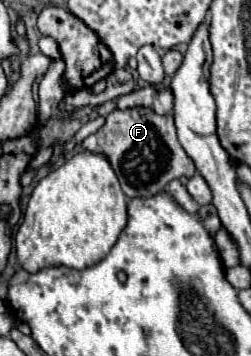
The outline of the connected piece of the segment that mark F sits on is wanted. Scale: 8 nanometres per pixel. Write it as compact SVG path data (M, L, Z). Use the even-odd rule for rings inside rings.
M126 109L112 111L106 117L104 127L88 135L82 141L82 147L90 153L100 153L112 165L122 191L128 199L134 197L154 197L166 191L168 183L180 177L190 179L196 173L192 159L186 155L182 145L176 139L176 127L172 115L156 115L152 109Z

